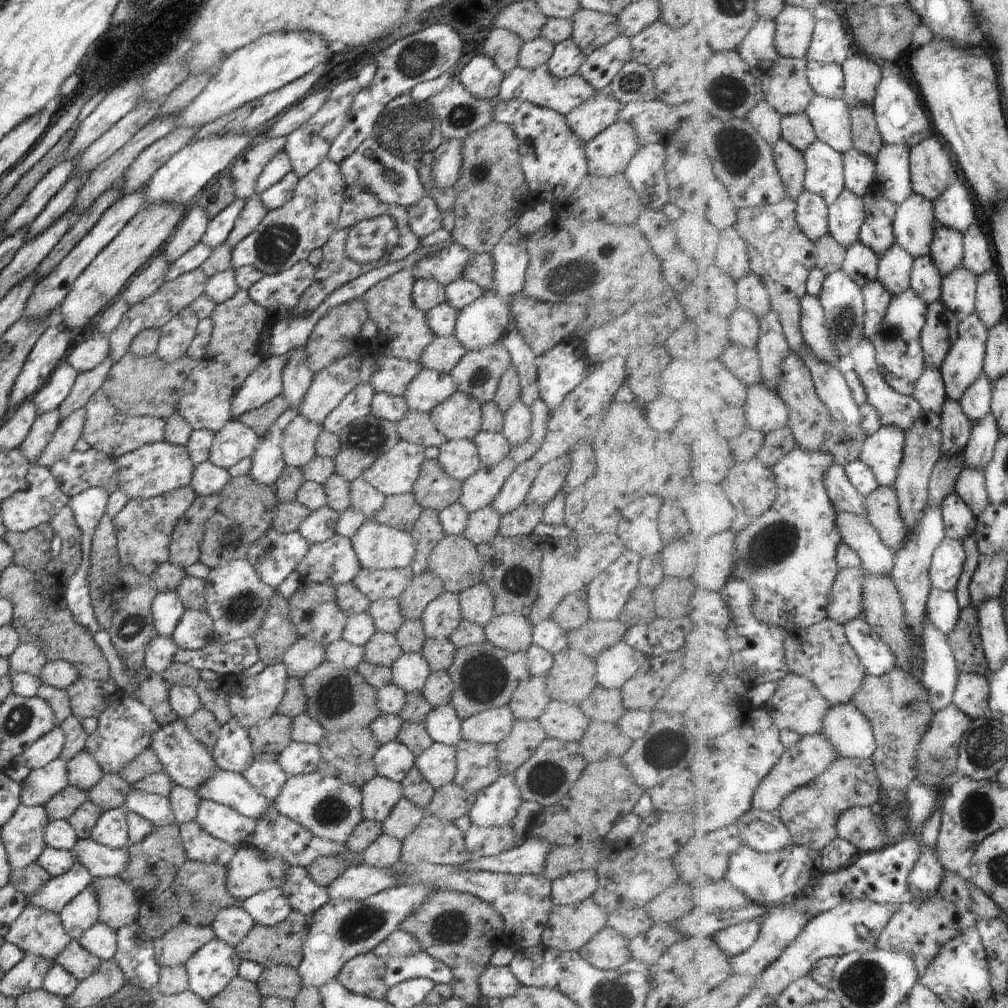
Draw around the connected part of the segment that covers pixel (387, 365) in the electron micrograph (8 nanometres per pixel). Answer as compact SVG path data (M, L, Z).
M391 355L380 356L376 362L376 370L370 378L372 387L375 393L392 396L403 397L408 384L423 370L419 362L410 362Z

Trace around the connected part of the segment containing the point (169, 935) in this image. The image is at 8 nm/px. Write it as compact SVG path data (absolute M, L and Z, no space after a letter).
M181 923L153 941L156 962L161 968L185 965L202 946L215 938L211 926Z

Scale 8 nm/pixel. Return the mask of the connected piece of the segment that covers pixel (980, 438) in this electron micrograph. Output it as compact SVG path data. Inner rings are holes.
M988 416L984 422L976 424L974 428L978 428L978 432L974 432L974 440L970 440L970 446L965 451L968 466L986 468L994 460L996 444L1002 438L1002 434L994 416Z

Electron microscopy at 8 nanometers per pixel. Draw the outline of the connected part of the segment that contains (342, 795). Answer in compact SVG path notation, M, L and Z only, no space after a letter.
M317 770L308 775L288 778L275 801L275 809L320 839L345 845L354 828L363 820L362 800L362 792L356 786L345 784L335 777L322 776Z

